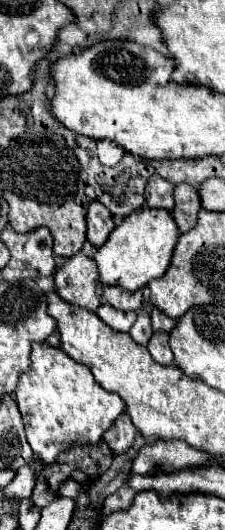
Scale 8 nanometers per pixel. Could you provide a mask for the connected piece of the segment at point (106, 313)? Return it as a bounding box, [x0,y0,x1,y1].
[97,305,137,331]

